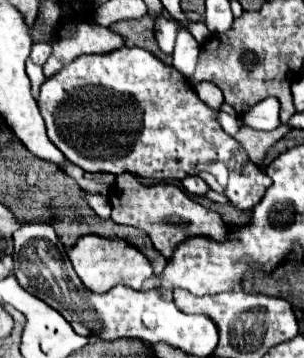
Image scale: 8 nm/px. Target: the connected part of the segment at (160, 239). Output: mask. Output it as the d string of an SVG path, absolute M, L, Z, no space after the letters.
M125 173L125 175L119 175L117 181L113 183L109 199L113 205L111 219L115 223L133 225L133 227L145 231L151 237L153 247L157 251L161 251L165 257L171 257L173 249L181 241L185 241L193 235L203 235L213 241L225 241L225 237L227 237L227 225L221 219L221 215L191 201L179 187L175 187L171 183L143 185L137 181L135 175Z

